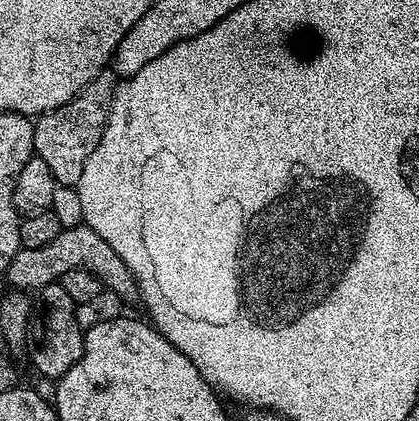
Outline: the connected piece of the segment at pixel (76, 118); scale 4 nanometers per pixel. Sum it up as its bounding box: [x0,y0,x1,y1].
[33,69,117,189]

